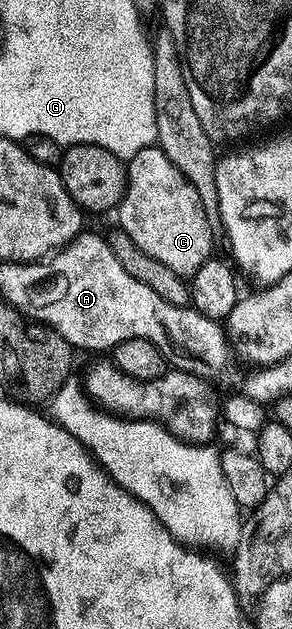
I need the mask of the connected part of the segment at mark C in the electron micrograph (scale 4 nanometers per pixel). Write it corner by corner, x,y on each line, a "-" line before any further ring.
157,144
150,145
135,157
129,158
126,165
126,194
116,207
117,213
118,221
122,224
119,225
121,232
126,233
128,239
132,239
136,247
140,247
140,251
164,263
164,267
176,271
176,275
192,278
205,261
211,260
213,253
210,252
214,249
214,233
210,230
211,214
204,211
196,187
192,187
192,183
188,183
188,179
184,179
184,175
176,171
172,159
168,159
168,155
164,155

